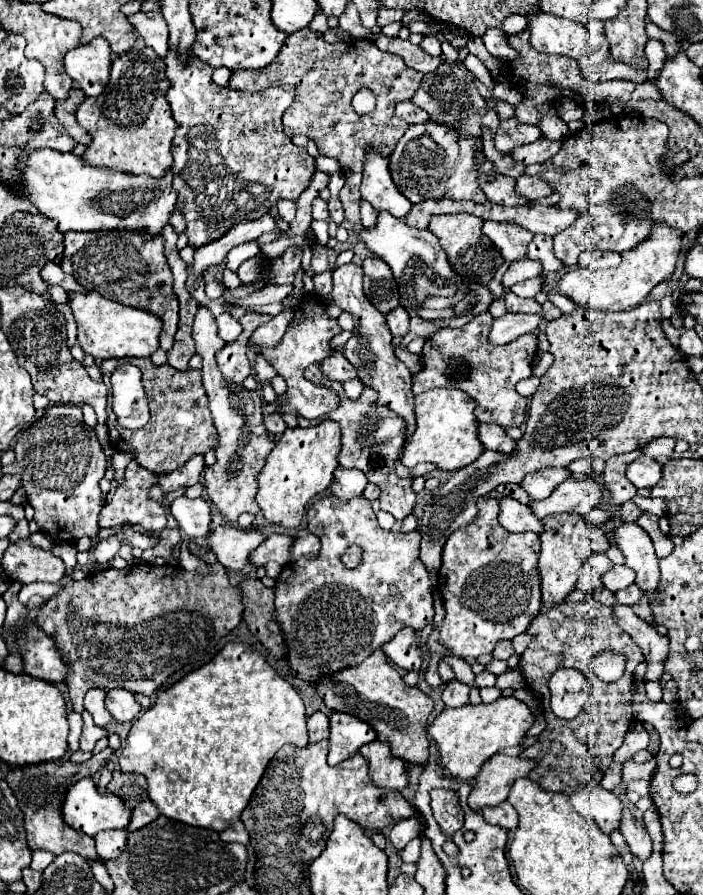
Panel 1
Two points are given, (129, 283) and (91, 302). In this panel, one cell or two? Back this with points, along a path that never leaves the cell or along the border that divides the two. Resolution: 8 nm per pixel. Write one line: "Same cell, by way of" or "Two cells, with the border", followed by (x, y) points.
Two cells, with the border (86, 292), (97, 291), (105, 299), (142, 309), (147, 311), (147, 313), (154, 313), (157, 317), (160, 317), (162, 329), (159, 335), (159, 348)

